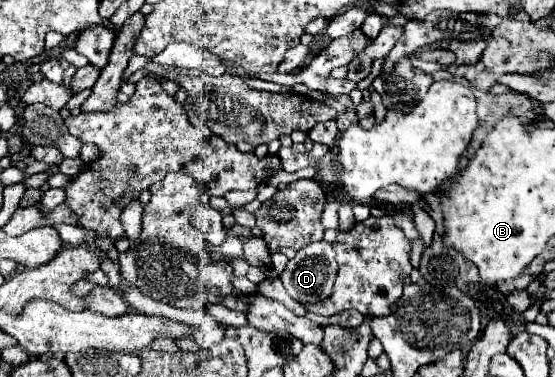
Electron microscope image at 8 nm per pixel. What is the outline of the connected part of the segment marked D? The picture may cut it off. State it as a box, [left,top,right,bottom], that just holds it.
[281,240,337,304]

